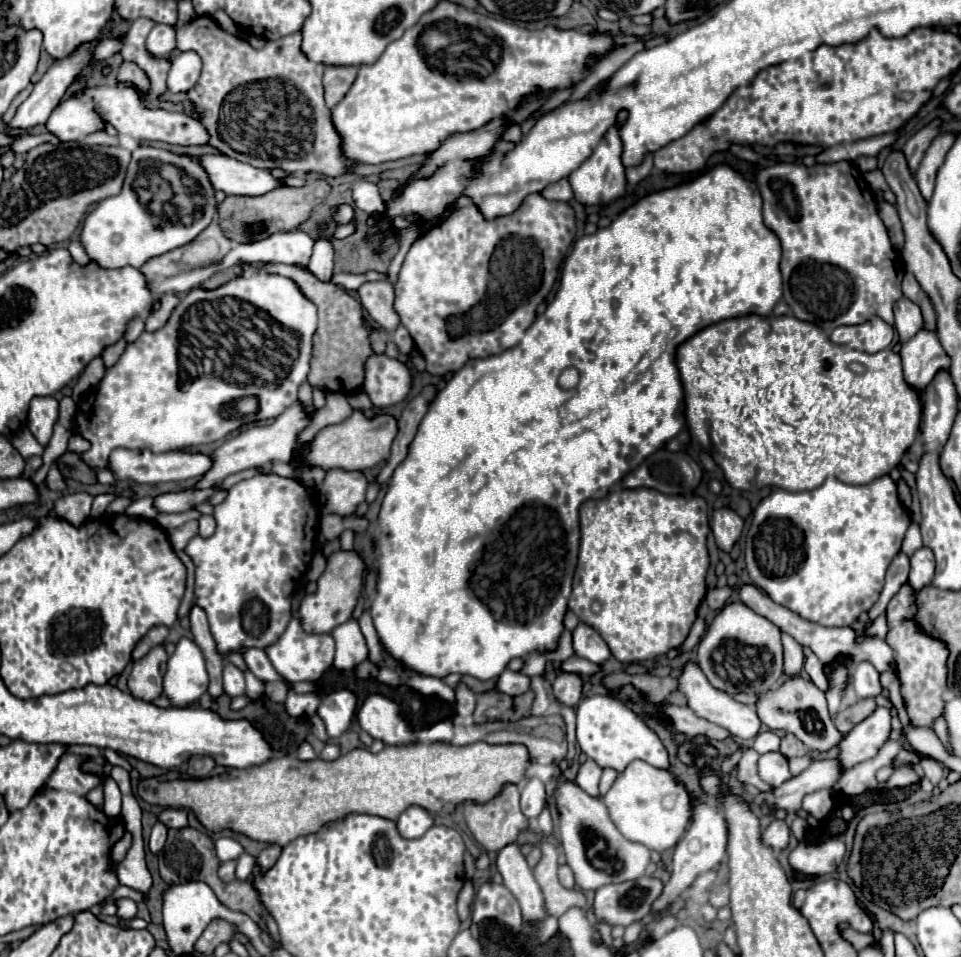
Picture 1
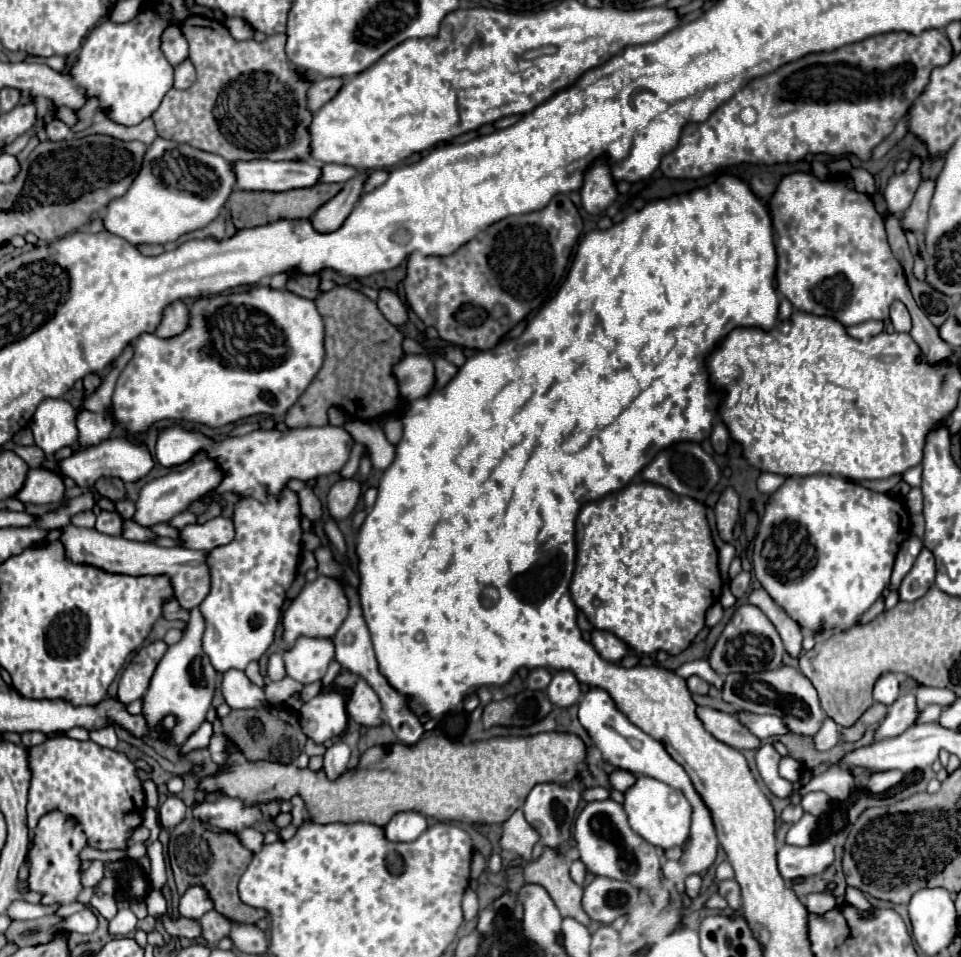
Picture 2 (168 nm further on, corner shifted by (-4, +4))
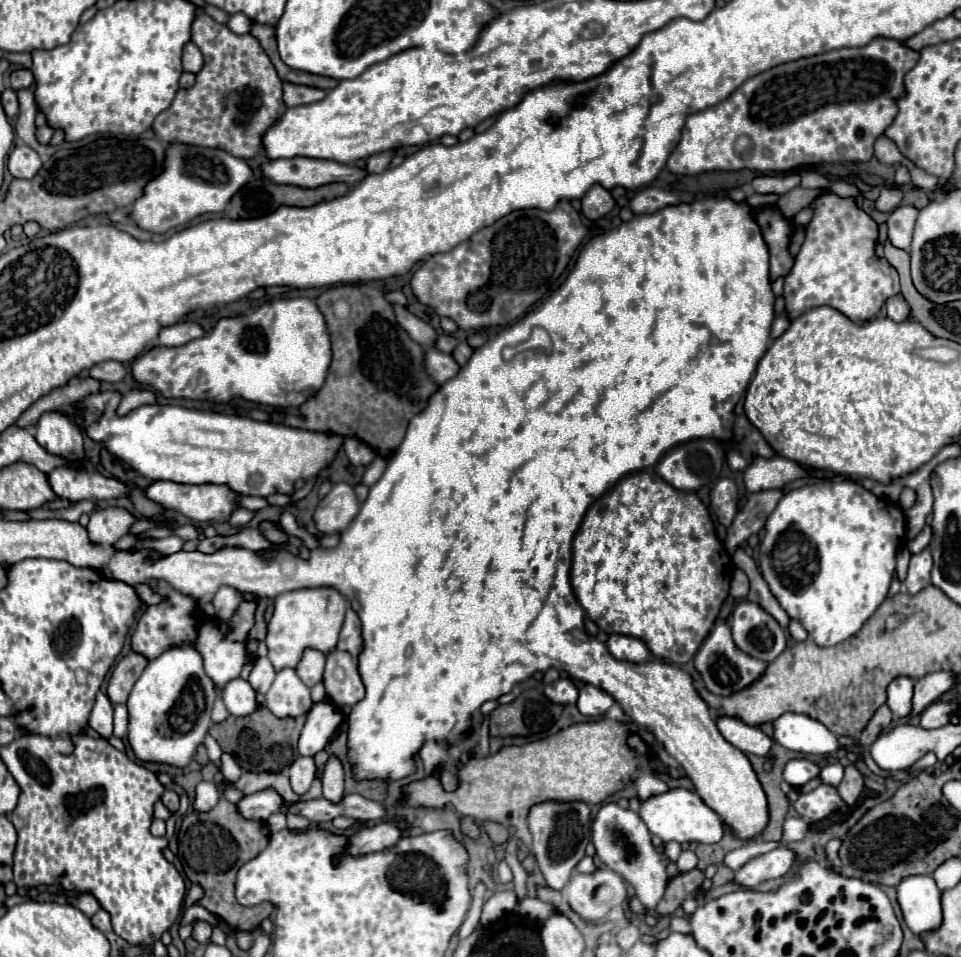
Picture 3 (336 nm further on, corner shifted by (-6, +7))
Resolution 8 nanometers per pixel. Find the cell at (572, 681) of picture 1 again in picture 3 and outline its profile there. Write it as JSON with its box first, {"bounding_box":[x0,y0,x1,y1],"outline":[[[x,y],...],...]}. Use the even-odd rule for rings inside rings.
{"bounding_box":[544,679,578,705],"outline":[[[558,679],[558,681],[544,687],[544,695],[550,701],[568,705],[568,703],[574,703],[578,699],[578,689],[570,679]]]}

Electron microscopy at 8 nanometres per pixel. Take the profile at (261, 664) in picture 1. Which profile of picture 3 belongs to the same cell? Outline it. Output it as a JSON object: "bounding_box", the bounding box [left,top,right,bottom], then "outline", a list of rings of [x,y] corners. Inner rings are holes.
{"bounding_box":[266,669,310,717],"outline":[[[282,669],[266,693],[266,707],[276,717],[298,717],[310,711],[310,689],[300,681],[294,669]]]}

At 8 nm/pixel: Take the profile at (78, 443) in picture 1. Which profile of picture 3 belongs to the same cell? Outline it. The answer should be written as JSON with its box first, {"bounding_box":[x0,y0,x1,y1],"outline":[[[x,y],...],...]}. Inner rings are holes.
{"bounding_box":[118,389,156,415],"outline":[[[132,389],[128,391],[128,395],[122,397],[122,403],[118,405],[118,415],[126,415],[128,411],[146,403],[156,403],[156,393],[152,389]]]}

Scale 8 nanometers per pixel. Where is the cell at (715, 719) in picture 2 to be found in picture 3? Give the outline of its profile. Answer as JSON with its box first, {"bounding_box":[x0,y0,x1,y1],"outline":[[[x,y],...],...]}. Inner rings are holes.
{"bounding_box":[716,717,772,757],"outline":[[[720,717],[716,721],[716,727],[722,733],[722,737],[726,741],[730,741],[736,749],[758,755],[758,757],[768,757],[772,739],[768,735],[764,735],[760,729],[750,727],[734,717]]]}

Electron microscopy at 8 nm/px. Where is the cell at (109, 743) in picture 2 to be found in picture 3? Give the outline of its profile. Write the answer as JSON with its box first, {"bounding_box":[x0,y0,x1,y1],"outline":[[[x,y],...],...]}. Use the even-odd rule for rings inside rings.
{"bounding_box":[88,691,112,737],"outline":[[[98,691],[98,695],[96,695],[96,705],[90,713],[88,725],[92,729],[96,729],[102,737],[112,735],[112,705],[110,705],[108,697],[102,691]]]}

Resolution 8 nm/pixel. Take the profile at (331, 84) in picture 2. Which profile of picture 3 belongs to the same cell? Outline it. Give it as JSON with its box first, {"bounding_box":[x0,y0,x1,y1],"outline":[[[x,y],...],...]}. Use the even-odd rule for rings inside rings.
{"bounding_box":[284,81,326,107],"outline":[[[284,81],[284,103],[286,107],[298,107],[298,105],[308,105],[320,101],[326,93],[316,87],[304,87],[304,85],[294,85],[290,81]]]}

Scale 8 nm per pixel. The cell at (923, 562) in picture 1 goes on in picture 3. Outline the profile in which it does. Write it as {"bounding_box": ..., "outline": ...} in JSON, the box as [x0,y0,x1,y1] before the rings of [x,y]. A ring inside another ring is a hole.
{"bounding_box":[904,549,932,593],"outline":[[[930,549],[914,553],[908,567],[908,577],[904,581],[908,593],[918,593],[926,585],[930,585],[930,569],[932,569],[932,555]]]}

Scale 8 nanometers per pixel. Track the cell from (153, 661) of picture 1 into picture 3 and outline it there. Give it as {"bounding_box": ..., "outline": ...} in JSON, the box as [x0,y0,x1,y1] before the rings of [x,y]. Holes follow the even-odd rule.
{"bounding_box":[108,653,148,705],"outline":[[[128,653],[126,657],[122,657],[118,661],[118,665],[114,667],[110,681],[108,681],[108,699],[116,705],[116,703],[126,703],[132,685],[136,683],[136,679],[140,677],[140,673],[144,671],[148,659],[138,655],[138,653]]]}

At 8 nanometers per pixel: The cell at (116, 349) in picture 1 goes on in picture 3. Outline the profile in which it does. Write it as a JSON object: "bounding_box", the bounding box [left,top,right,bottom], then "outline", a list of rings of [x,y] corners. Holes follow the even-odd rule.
{"bounding_box":[90,361,126,381],"outline":[[[104,361],[90,369],[90,377],[98,379],[98,381],[120,381],[124,377],[124,373],[126,373],[126,369],[120,361]]]}

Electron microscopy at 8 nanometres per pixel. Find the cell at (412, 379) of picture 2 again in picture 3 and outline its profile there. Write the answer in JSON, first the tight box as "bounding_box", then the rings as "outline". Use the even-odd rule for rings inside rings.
{"bounding_box":[426,349,460,383],"outline":[[[428,349],[426,351],[426,371],[428,375],[436,381],[436,383],[446,383],[452,377],[456,377],[456,373],[460,371],[460,365],[456,363],[456,359],[450,353],[442,353],[438,349]]]}

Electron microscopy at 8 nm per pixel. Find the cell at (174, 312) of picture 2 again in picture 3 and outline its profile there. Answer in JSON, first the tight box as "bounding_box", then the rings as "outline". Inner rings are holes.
{"bounding_box":[158,321,204,347],"outline":[[[182,321],[182,323],[176,323],[176,325],[164,327],[158,335],[158,341],[160,341],[160,345],[166,345],[166,347],[180,347],[180,345],[186,345],[188,341],[192,341],[192,339],[202,337],[202,335],[204,335],[204,329],[198,323]]]}

